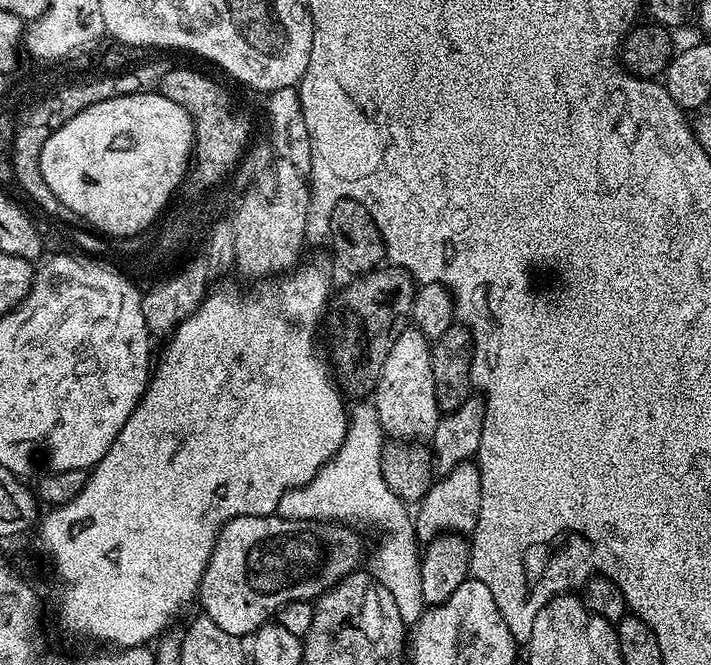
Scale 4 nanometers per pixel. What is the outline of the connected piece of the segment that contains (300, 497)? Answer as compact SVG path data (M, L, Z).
M356 402L351 405L348 433L342 442L342 446L332 455L310 482L306 482L301 488L292 488L280 499L279 515L288 520L318 520L321 522L343 522L349 526L355 525L355 520L365 520L368 524L377 524L384 528L384 548L380 548L372 556L371 575L375 576L390 595L394 597L394 603L398 606L398 614L402 614L405 625L411 626L420 621L420 615L426 611L426 605L422 598L422 574L420 573L420 557L418 553L418 541L414 529L414 520L407 512L405 501L397 498L386 486L382 474L382 458L386 447L386 437L382 426L378 422L376 406L371 402Z

